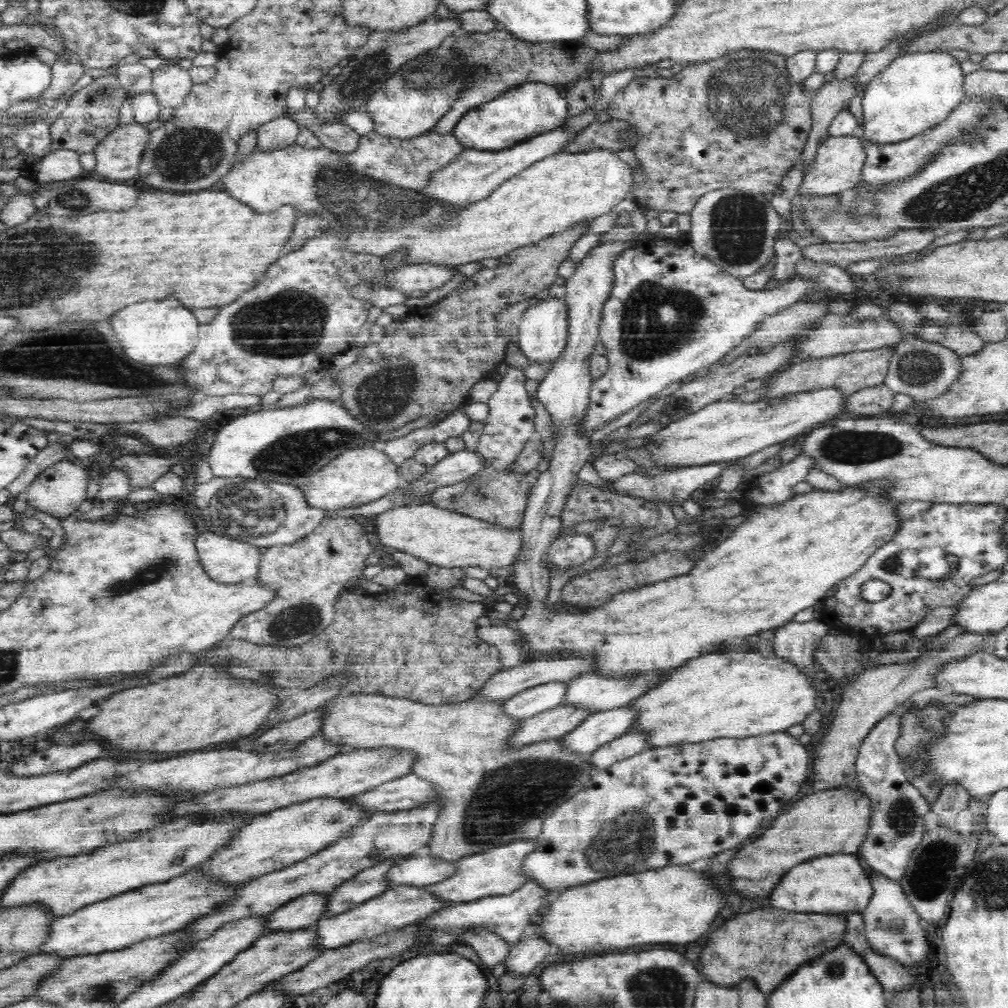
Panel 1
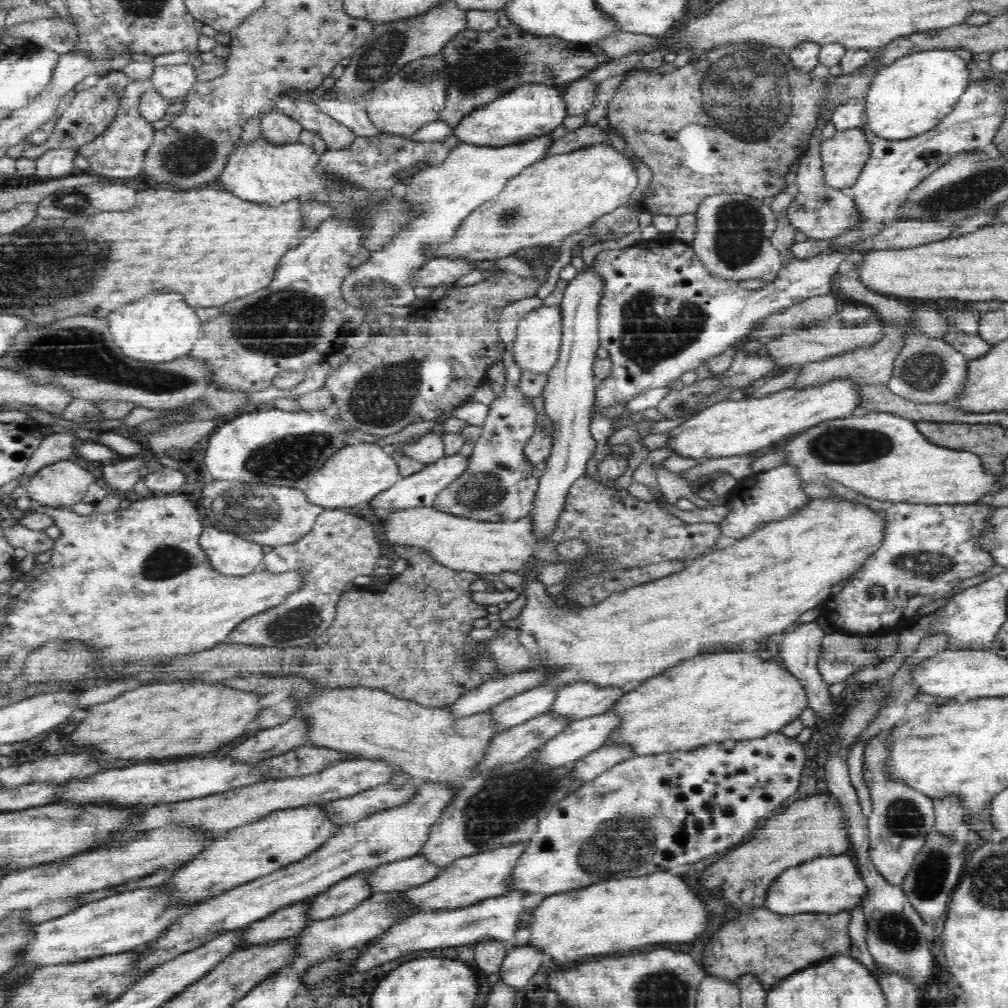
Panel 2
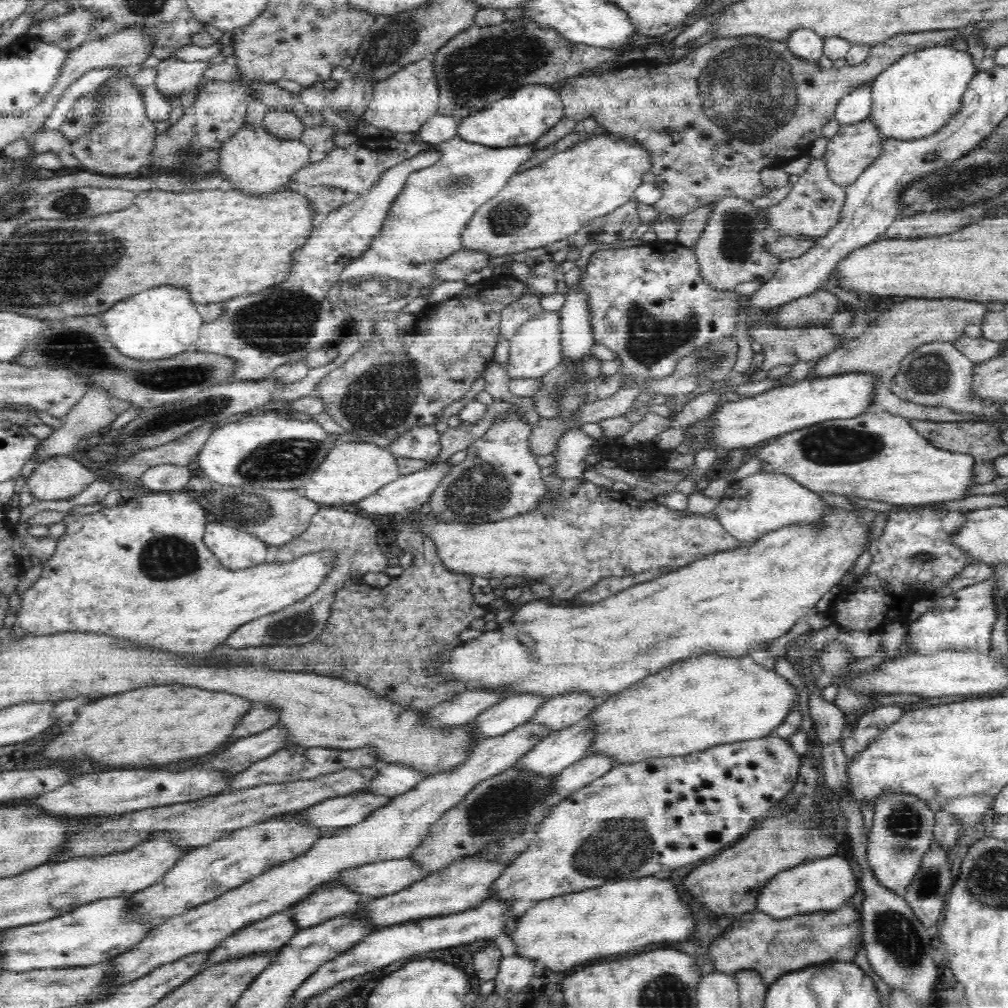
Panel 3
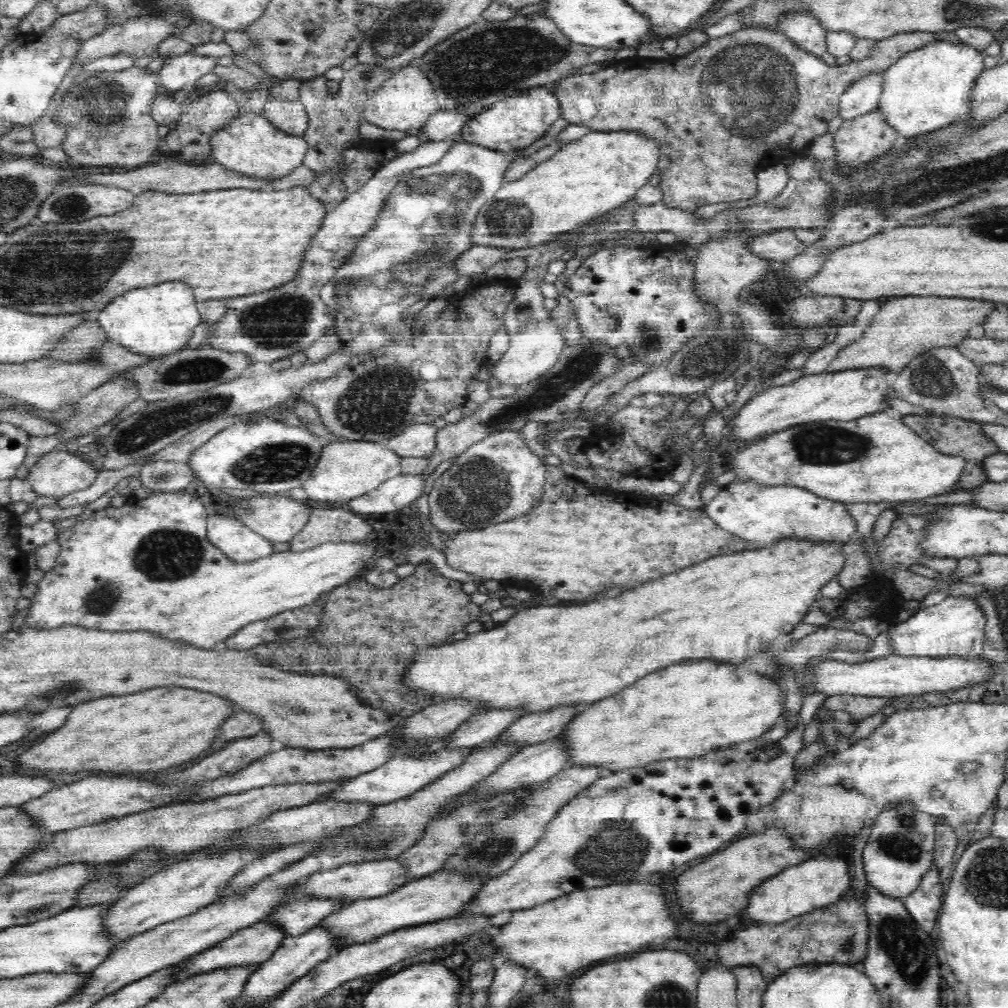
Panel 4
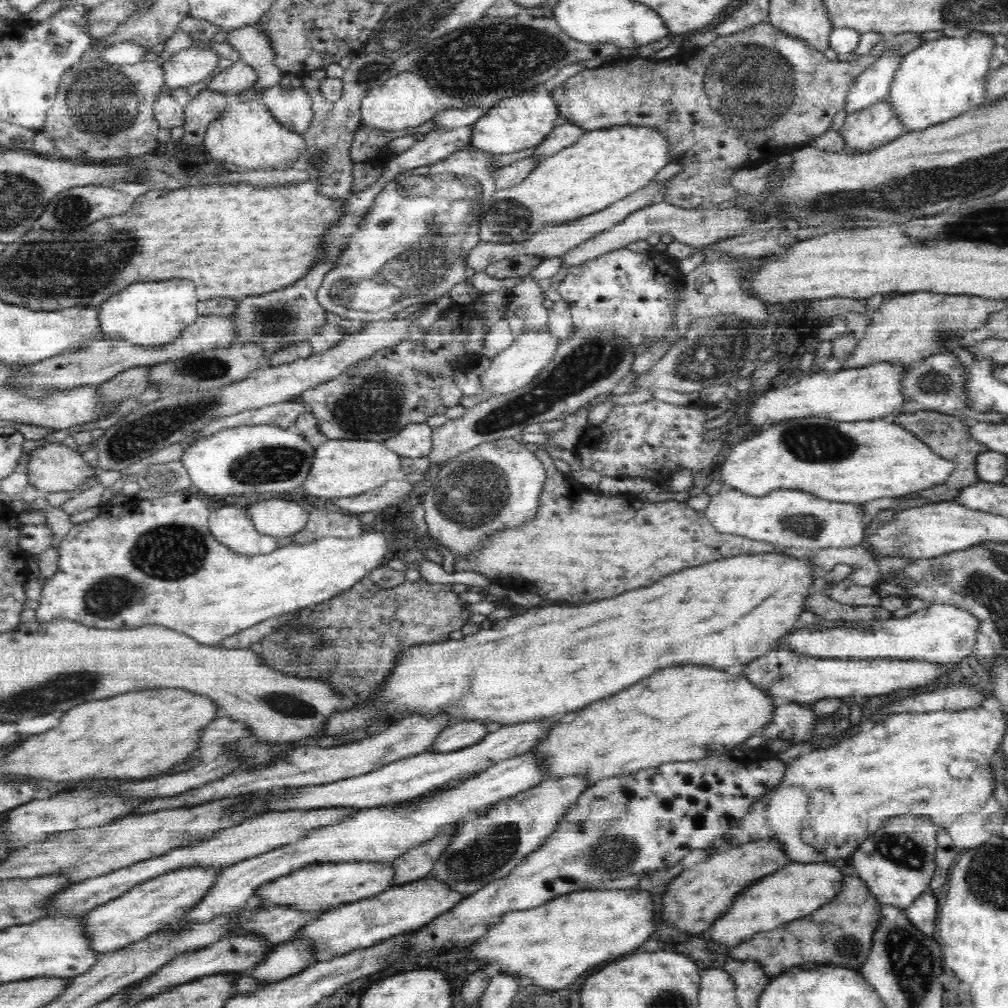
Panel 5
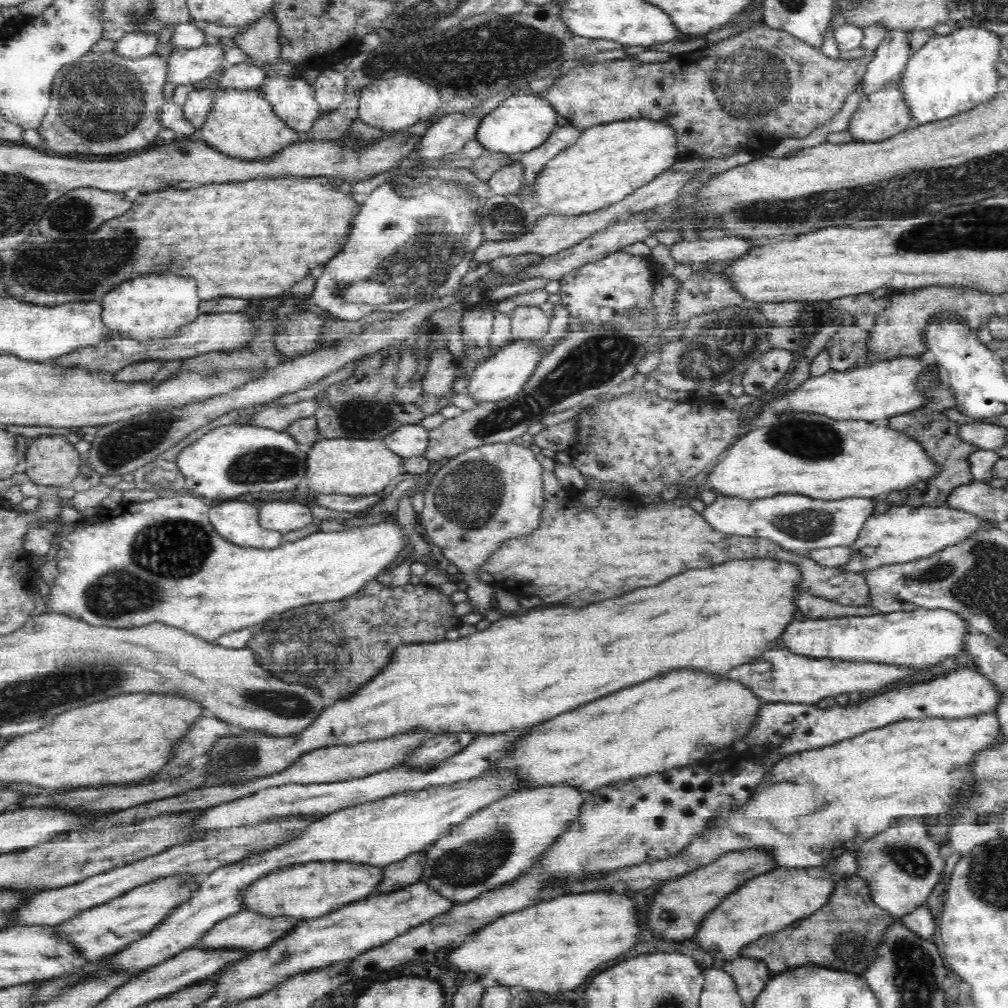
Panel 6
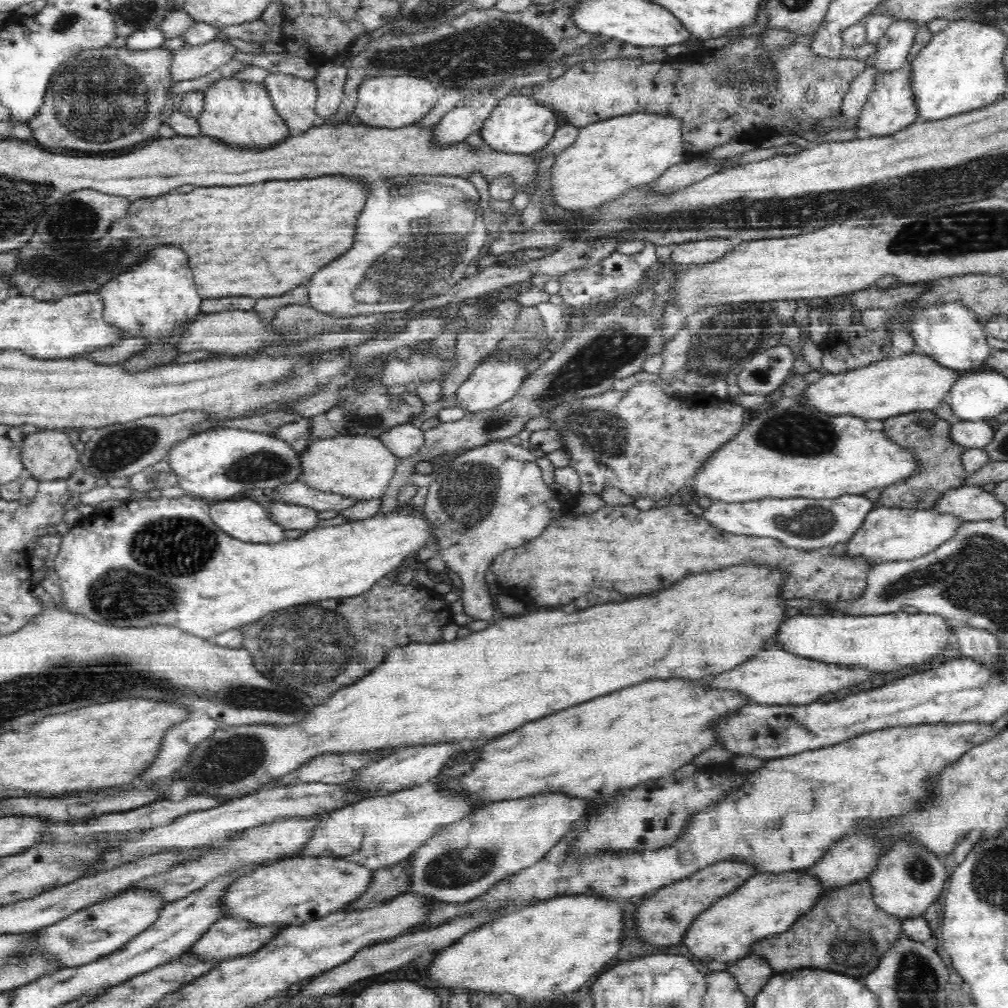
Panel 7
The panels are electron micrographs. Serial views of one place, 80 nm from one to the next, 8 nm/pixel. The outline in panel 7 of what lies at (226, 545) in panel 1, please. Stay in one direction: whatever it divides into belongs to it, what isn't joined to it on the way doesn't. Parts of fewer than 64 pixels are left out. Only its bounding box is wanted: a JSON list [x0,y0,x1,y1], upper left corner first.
[209,499,284,545]

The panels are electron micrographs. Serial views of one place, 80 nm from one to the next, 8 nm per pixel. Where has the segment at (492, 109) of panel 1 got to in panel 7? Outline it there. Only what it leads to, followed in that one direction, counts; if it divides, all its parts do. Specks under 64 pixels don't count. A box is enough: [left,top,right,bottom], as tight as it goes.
[482,94,558,155]

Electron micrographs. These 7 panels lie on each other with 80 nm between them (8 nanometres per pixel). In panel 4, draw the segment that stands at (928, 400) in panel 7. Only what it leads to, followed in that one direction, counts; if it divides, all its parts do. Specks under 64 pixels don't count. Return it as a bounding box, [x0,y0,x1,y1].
[732,368,890,440]

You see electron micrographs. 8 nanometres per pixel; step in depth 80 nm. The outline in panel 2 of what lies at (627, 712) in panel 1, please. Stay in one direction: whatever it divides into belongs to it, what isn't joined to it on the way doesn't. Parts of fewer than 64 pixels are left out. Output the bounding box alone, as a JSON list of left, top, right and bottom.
[538,712,619,767]

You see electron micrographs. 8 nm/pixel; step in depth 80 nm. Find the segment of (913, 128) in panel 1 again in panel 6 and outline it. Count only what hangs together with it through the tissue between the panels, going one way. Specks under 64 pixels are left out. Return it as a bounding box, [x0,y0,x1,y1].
[899,27,1000,126]

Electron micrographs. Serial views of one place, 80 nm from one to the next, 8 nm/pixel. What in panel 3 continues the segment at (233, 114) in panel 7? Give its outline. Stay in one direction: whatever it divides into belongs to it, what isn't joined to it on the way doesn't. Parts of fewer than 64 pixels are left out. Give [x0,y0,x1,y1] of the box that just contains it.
[218,123,310,197]

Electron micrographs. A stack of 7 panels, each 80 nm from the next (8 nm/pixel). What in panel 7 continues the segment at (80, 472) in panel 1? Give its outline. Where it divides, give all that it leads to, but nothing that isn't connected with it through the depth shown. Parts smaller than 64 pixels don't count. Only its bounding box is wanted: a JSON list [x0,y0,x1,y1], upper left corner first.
[21,429,78,482]

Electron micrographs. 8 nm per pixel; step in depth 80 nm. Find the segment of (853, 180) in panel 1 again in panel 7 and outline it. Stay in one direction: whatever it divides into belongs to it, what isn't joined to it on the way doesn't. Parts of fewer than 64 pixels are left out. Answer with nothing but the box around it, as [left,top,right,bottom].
[856,64,919,137]

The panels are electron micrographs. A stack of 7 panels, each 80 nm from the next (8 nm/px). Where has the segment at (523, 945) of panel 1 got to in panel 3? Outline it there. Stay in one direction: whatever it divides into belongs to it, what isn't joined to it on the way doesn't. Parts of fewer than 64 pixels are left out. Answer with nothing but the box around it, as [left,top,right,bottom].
[494,955,534,996]

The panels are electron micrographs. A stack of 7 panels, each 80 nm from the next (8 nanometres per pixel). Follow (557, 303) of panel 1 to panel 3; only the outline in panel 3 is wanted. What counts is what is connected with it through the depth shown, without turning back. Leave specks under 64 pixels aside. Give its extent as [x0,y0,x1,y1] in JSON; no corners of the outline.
[501,311,562,380]

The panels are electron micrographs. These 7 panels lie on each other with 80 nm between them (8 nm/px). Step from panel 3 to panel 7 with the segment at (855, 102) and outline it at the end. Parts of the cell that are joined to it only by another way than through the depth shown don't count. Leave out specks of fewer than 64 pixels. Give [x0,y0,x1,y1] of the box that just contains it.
[872,21,923,76]

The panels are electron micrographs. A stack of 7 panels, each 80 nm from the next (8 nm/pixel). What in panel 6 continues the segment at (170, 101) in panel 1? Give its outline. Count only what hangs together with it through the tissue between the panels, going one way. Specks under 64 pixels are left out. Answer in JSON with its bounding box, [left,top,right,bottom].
[167,44,227,85]

